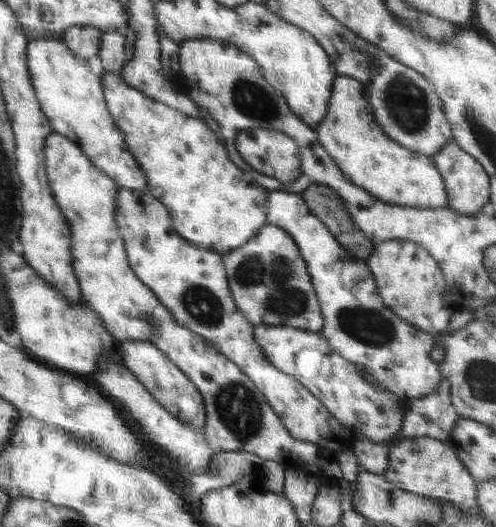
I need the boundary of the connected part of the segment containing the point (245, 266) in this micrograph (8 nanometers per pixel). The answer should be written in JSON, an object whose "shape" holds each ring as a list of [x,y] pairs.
{"shape":[[[266,224],[246,244],[222,255],[236,309],[252,325],[286,325],[312,332],[319,332],[324,326],[306,261],[296,241],[284,229]]]}

